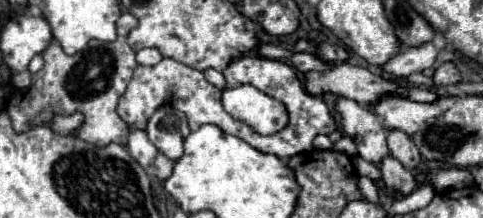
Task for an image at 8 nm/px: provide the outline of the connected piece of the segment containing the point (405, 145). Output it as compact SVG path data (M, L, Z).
M392 129L388 131L388 149L392 153L392 157L396 157L406 169L414 169L420 161L420 153L418 147L414 145L414 141L410 141L410 137L400 131L400 129Z

